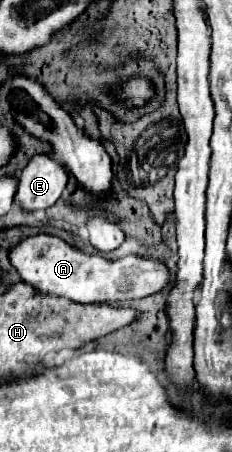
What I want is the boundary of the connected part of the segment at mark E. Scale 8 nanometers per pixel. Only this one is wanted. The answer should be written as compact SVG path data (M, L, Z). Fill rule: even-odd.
M33 155L19 175L17 199L23 209L47 209L55 205L67 187L67 171L49 155Z

